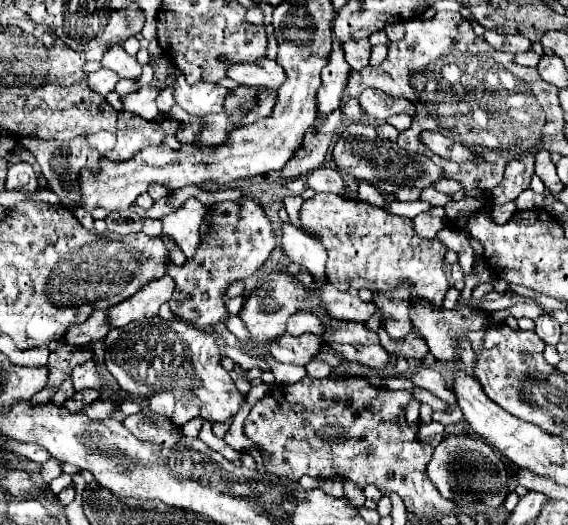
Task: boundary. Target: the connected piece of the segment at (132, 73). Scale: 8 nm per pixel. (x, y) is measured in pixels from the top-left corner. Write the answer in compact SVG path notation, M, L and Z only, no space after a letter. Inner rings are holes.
M113 44L105 52L105 56L103 56L101 62L103 62L105 68L111 68L121 78L139 78L141 72L143 72L141 66L139 66L139 62L133 56L129 56L121 44Z

